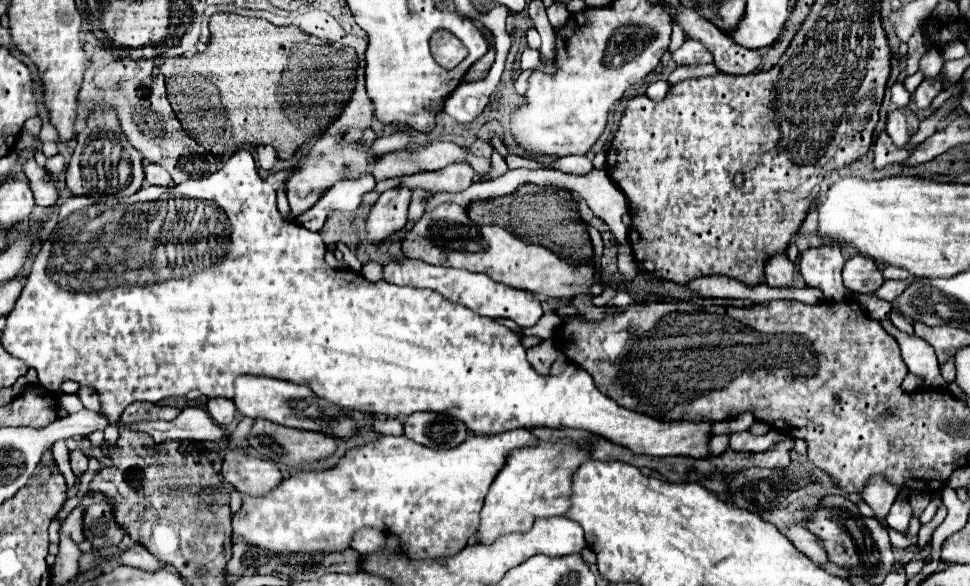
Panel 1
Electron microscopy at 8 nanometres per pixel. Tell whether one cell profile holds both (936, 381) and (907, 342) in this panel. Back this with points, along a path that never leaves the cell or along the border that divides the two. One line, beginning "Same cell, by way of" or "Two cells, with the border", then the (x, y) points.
Same cell, by way of (930, 376)

